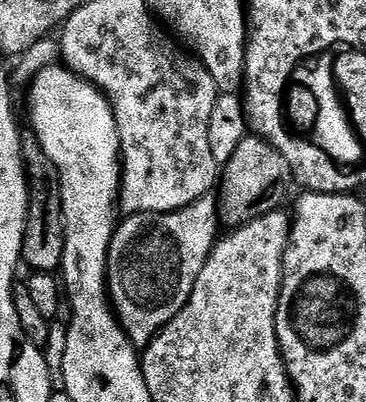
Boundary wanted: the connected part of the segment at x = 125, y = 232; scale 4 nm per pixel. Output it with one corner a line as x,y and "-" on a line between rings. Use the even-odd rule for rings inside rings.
207,194
194,202
190,202
188,206
182,206
177,212
138,212
124,219
121,219
119,223
117,223
116,230
112,233
112,241
108,247
108,295
116,318
124,328
124,333
131,338
133,344
146,346
180,313
182,306
186,306
186,302
194,290
194,282
198,282
198,274
202,274
202,266
207,262
208,256
212,252
212,245
215,244
218,239
218,231
216,232
216,228
218,229
216,198
215,195

